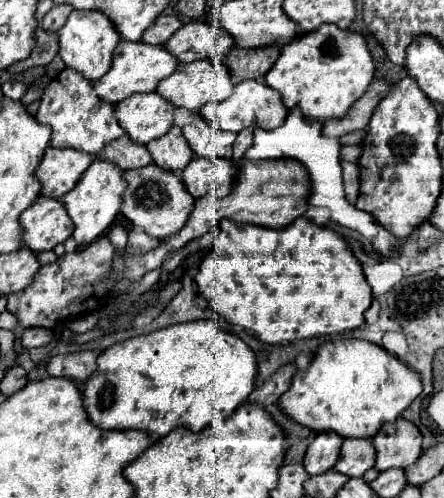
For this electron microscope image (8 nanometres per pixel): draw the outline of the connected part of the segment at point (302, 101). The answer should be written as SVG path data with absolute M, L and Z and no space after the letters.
M322 24L318 30L288 42L264 80L282 94L286 108L300 106L306 118L326 122L330 118L342 118L368 90L374 74L376 66L362 34L340 30L336 24Z

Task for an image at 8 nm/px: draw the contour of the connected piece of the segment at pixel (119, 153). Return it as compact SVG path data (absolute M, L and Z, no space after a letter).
M126 134L116 138L114 142L110 142L104 150L100 150L98 156L104 160L108 158L116 166L120 166L122 170L142 168L142 166L148 166L152 162L152 156L146 150L146 146L132 142L130 136L126 136Z

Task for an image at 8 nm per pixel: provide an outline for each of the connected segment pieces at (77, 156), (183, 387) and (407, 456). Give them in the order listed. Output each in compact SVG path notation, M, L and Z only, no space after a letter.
M48 146L40 166L36 168L36 178L42 184L42 194L60 200L76 186L90 162L92 156L86 152Z
M198 320L186 322L186 324L174 324L174 326L168 326L168 328L160 328L156 332L150 332L146 336L136 336L136 338L128 338L124 342L118 342L110 348L106 348L100 356L98 356L98 370L92 374L92 378L86 382L86 388L84 388L84 400L86 400L86 410L90 414L90 420L98 426L98 428L104 428L104 430L112 430L112 428L118 428L118 430L142 430L142 432L148 432L148 434L154 434L154 436L166 436L172 428L176 426L188 426L190 430L196 430L200 432L206 424L210 424L212 418L228 418L234 414L234 410L252 394L254 390L254 380L256 380L256 374L258 374L258 364L256 364L256 356L252 352L252 348L240 340L236 334L220 330L216 328L216 320Z
M402 416L394 422L388 422L372 438L376 446L376 468L408 468L422 454L422 432L410 420Z

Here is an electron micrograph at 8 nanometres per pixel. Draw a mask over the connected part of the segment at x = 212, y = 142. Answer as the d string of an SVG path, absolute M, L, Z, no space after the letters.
M192 112L192 122L186 124L182 132L196 156L232 158L232 144L236 140L236 134L220 132L198 112Z

